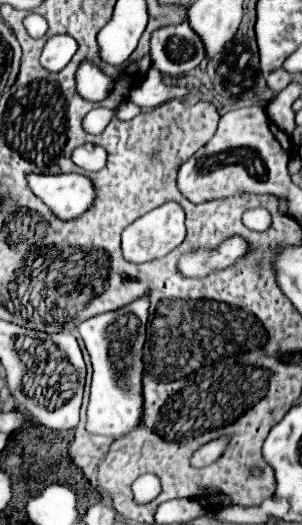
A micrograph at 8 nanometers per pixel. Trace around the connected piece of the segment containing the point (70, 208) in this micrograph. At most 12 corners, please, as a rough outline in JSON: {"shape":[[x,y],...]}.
{"shape":[[28,173],[30,189],[60,219],[82,215],[88,177]]}

